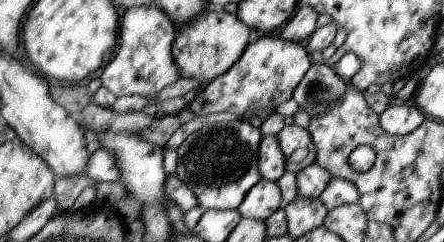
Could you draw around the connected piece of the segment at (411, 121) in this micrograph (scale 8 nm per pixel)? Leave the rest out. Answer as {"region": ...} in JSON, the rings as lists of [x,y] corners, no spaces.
{"region":[[[411,101],[404,105],[389,105],[379,116],[379,125],[389,135],[406,136],[421,127],[425,120],[425,116]]]}

